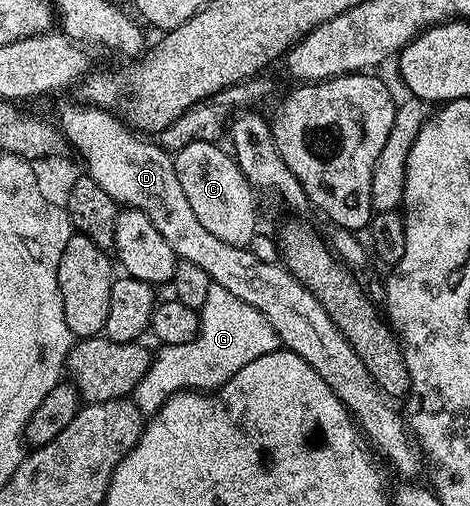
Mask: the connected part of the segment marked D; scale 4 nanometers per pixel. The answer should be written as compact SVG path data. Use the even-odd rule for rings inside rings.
M83 103L65 106L59 113L57 128L68 146L79 152L87 168L84 169L86 176L91 177L105 195L112 197L116 205L149 215L149 223L161 231L161 239L169 243L178 260L197 263L214 284L225 287L229 295L237 295L237 299L249 303L249 307L257 307L257 311L269 319L269 327L277 331L280 346L305 359L305 363L329 383L337 399L341 399L348 413L355 418L364 438L383 451L403 479L415 479L425 469L423 450L407 428L404 414L391 406L394 404L377 387L373 375L365 371L365 363L361 363L357 351L353 351L325 307L321 307L317 298L282 264L274 265L250 253L250 248L221 243L221 239L205 231L197 215L193 215L189 199L185 199L172 154L154 140L144 139L132 131L114 112Z

